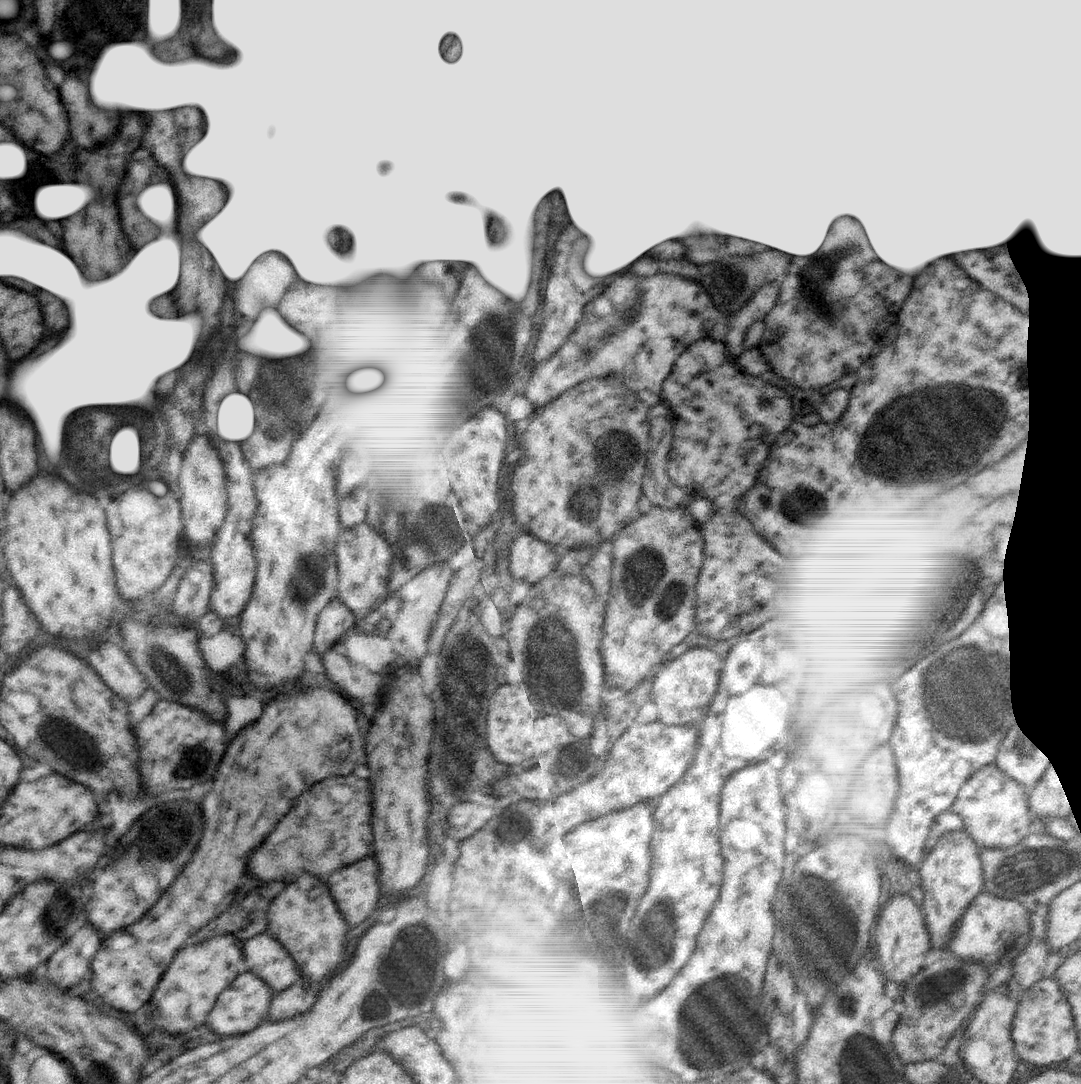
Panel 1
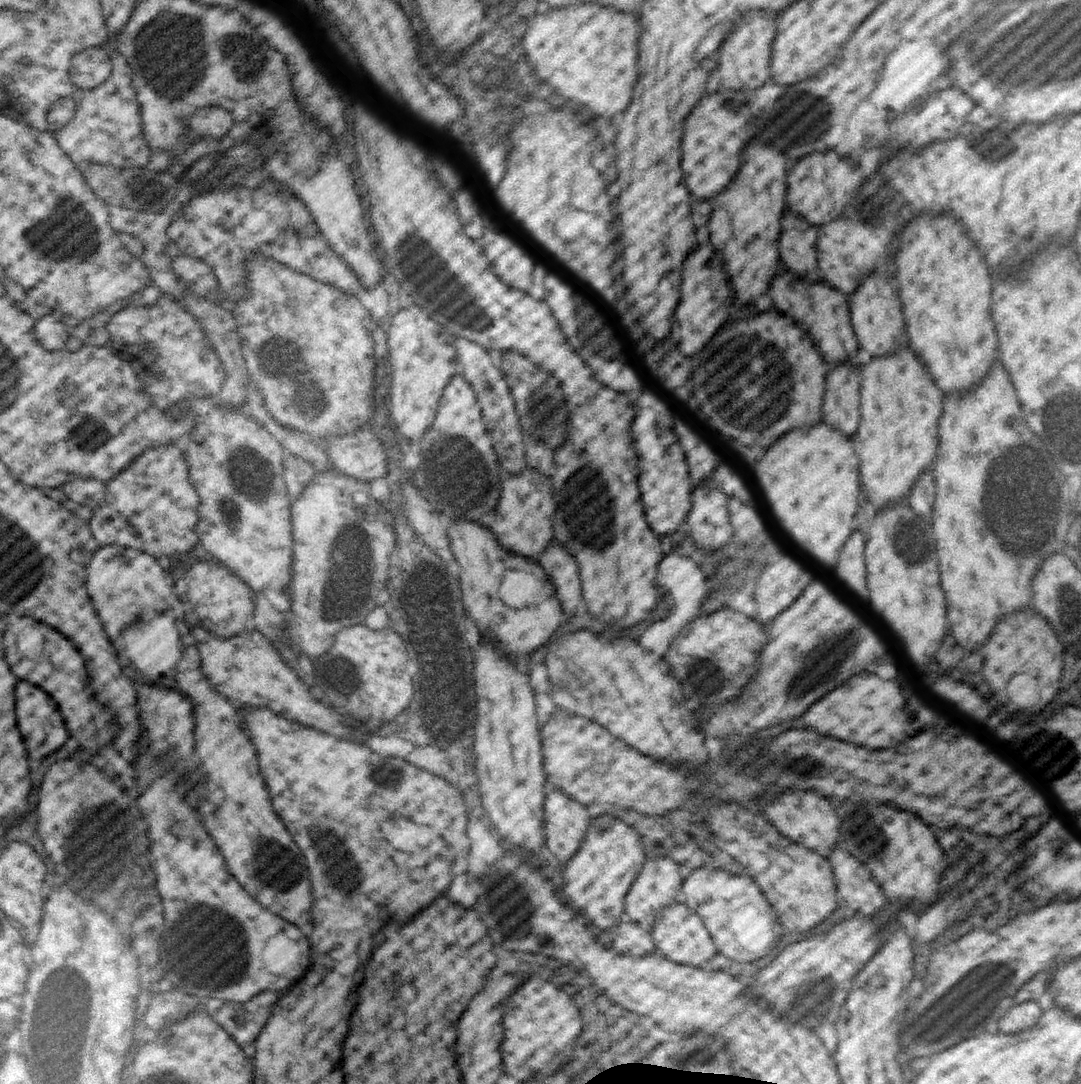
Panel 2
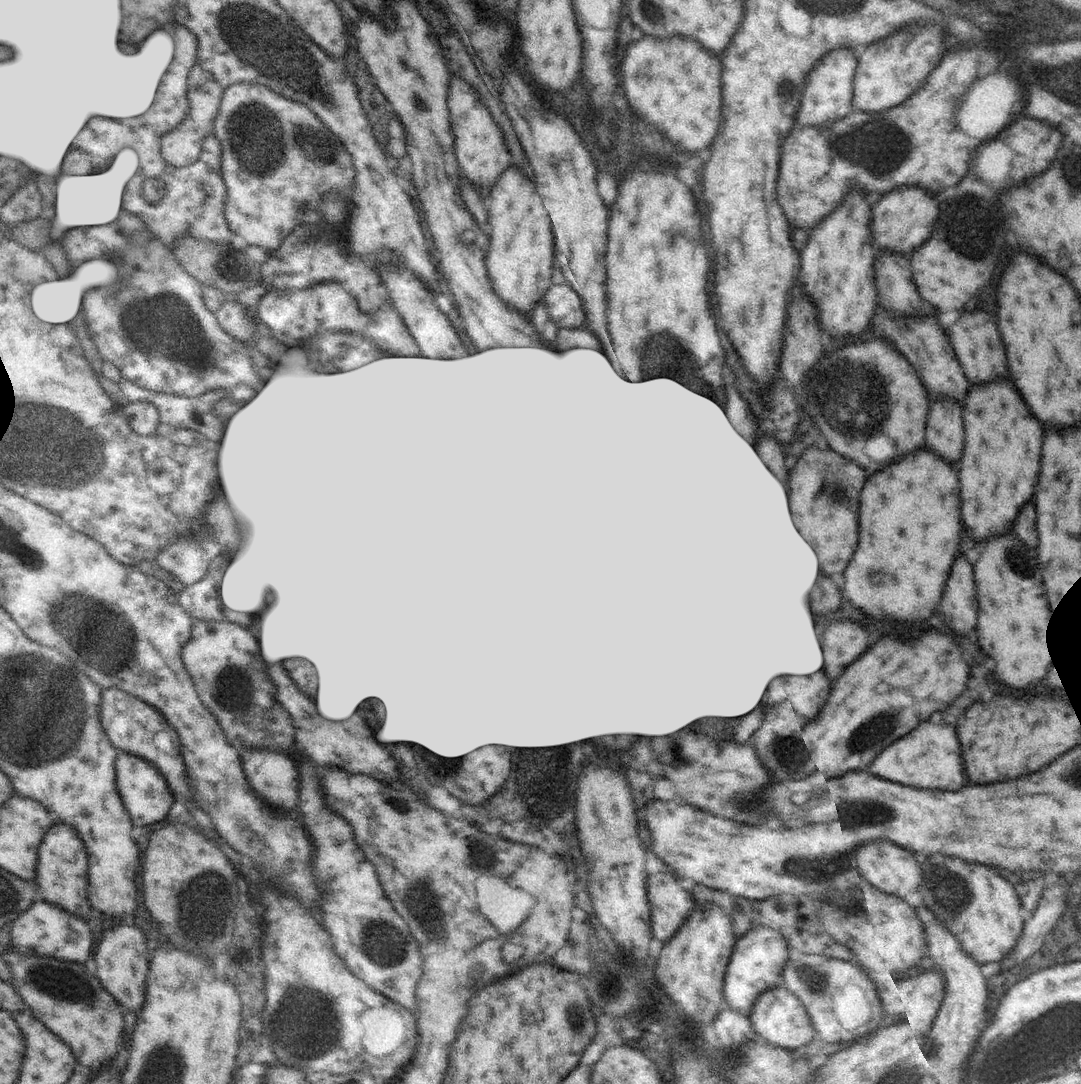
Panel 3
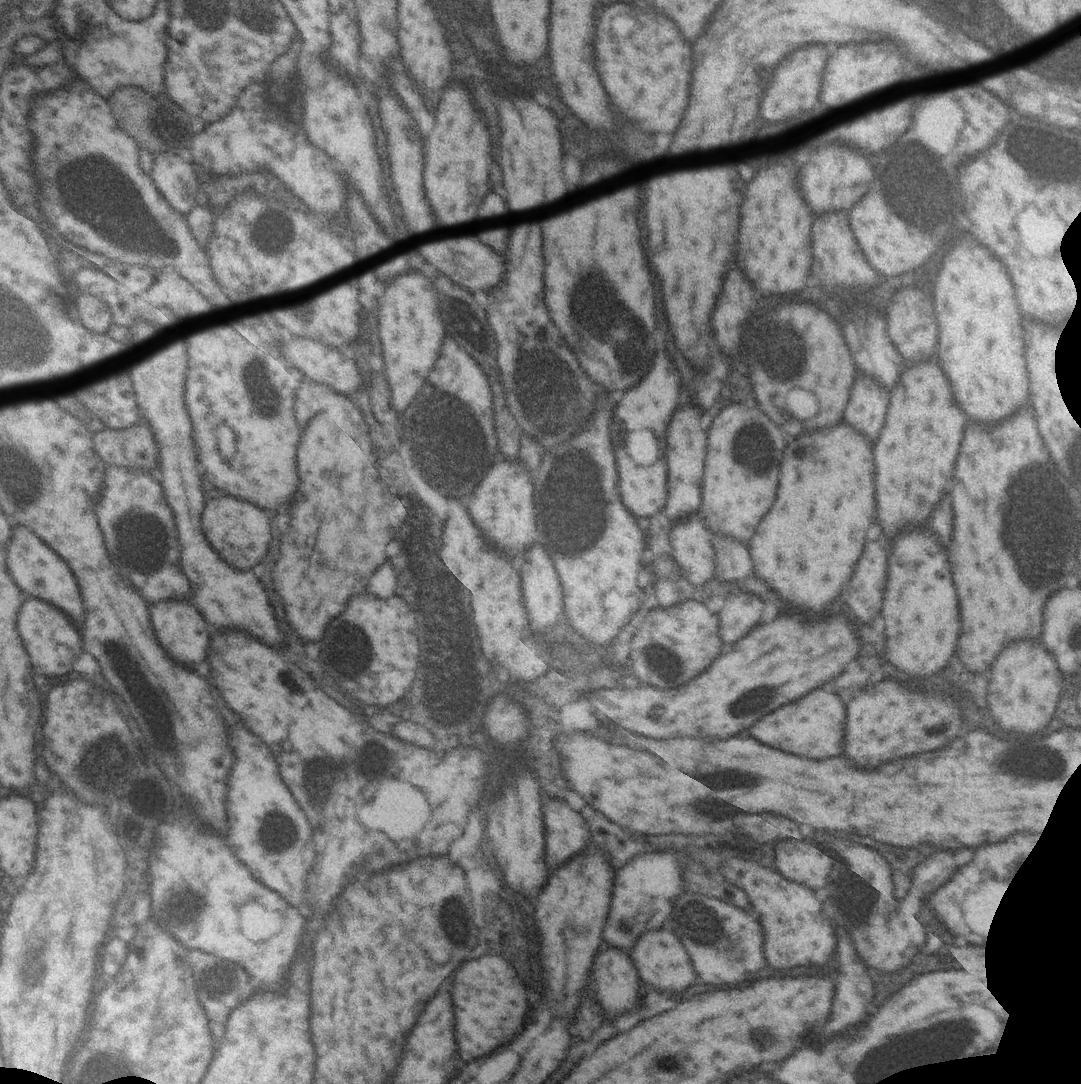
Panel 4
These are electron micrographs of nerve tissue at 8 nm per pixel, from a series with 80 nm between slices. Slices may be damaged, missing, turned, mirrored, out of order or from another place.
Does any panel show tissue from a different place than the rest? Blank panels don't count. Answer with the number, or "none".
none

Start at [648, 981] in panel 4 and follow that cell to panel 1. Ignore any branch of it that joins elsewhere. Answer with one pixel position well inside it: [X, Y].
[241, 1006]

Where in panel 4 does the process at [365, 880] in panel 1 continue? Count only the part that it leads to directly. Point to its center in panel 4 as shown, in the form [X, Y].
[567, 834]

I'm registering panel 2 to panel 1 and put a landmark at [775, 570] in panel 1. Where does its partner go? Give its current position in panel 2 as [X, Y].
[121, 495]

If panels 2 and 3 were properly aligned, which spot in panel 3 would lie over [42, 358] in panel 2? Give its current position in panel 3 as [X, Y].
[136, 437]

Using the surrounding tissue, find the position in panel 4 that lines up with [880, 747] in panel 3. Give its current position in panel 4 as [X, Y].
[772, 710]

